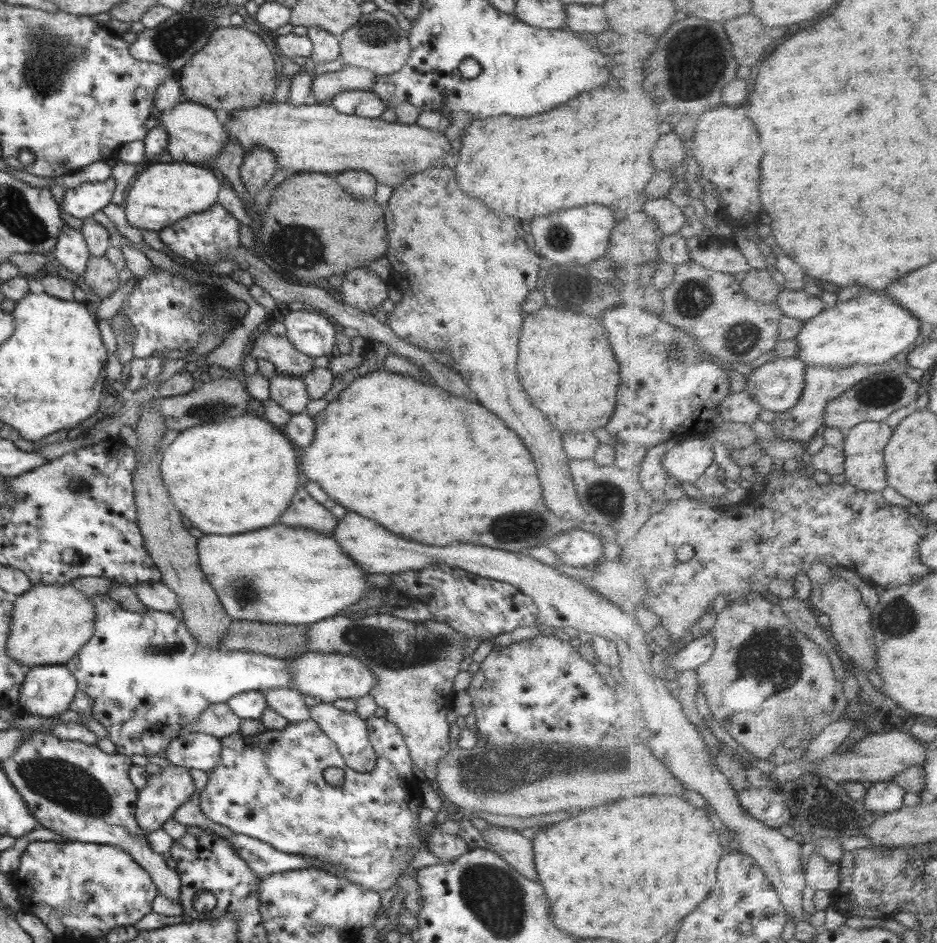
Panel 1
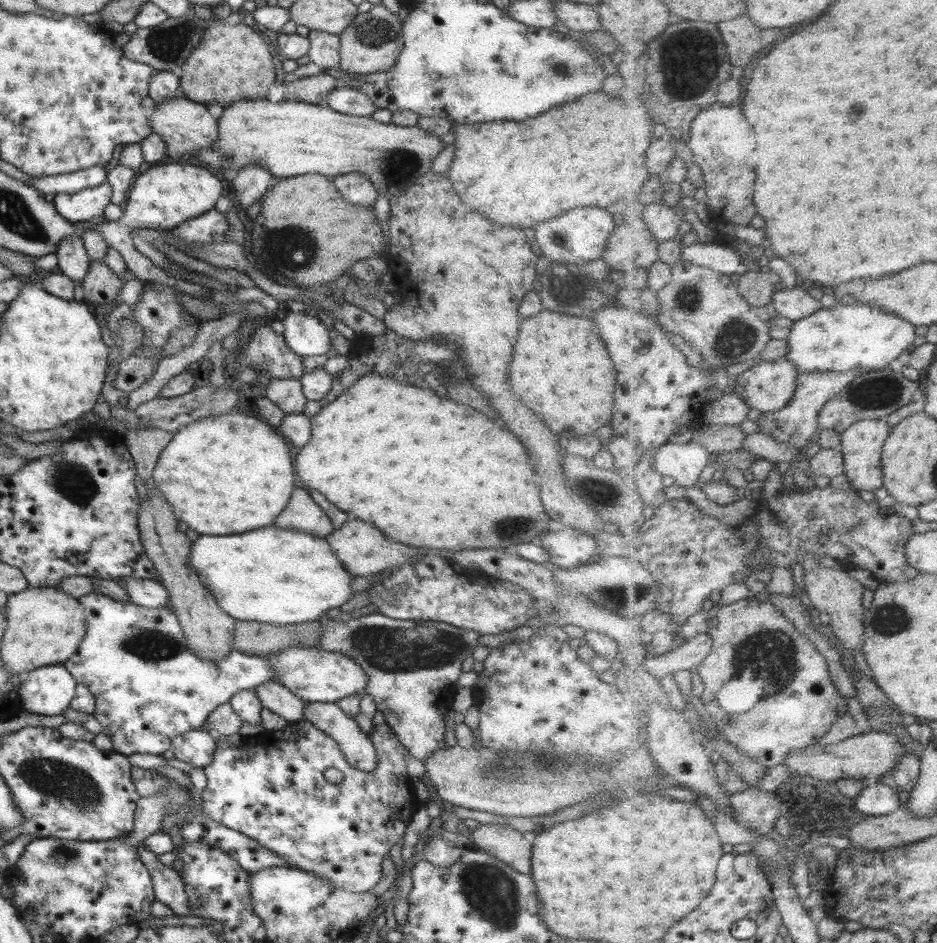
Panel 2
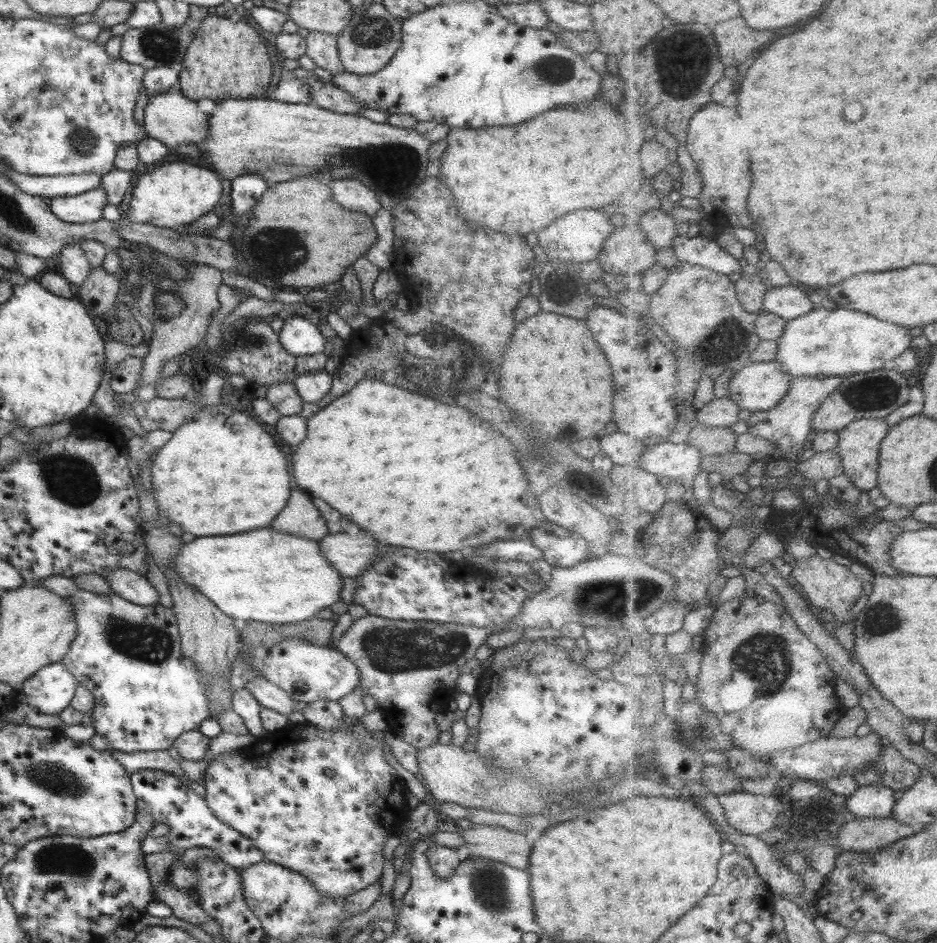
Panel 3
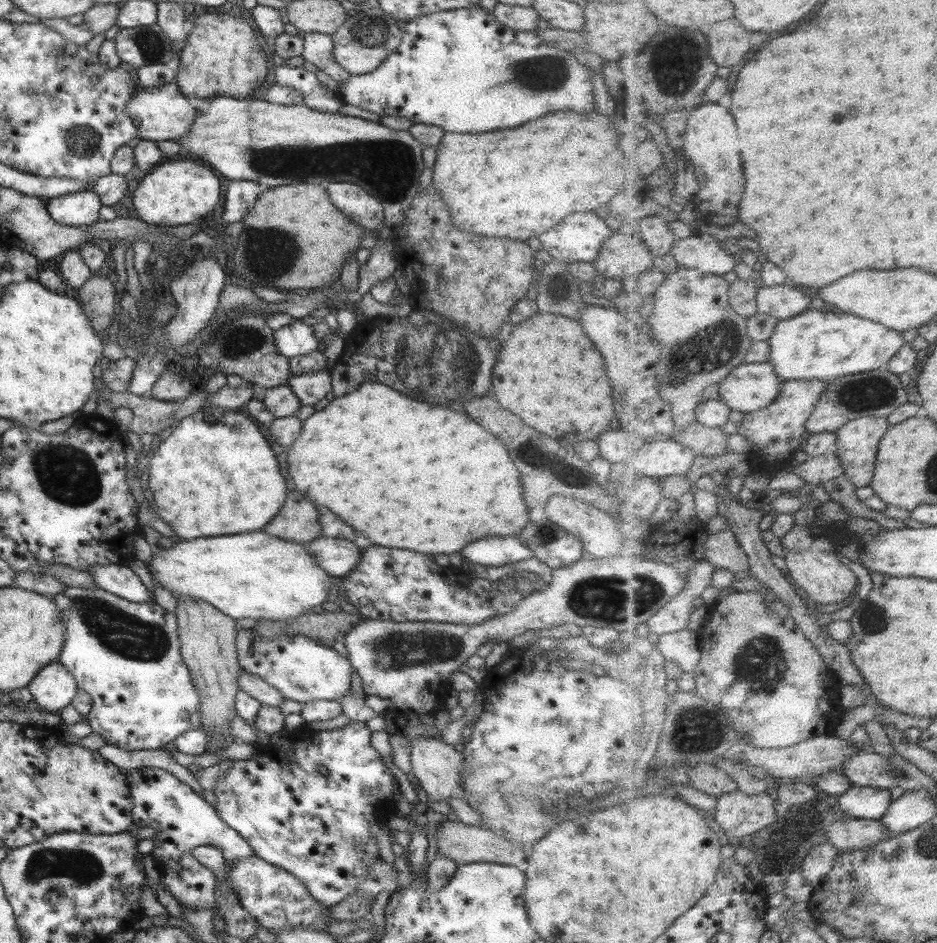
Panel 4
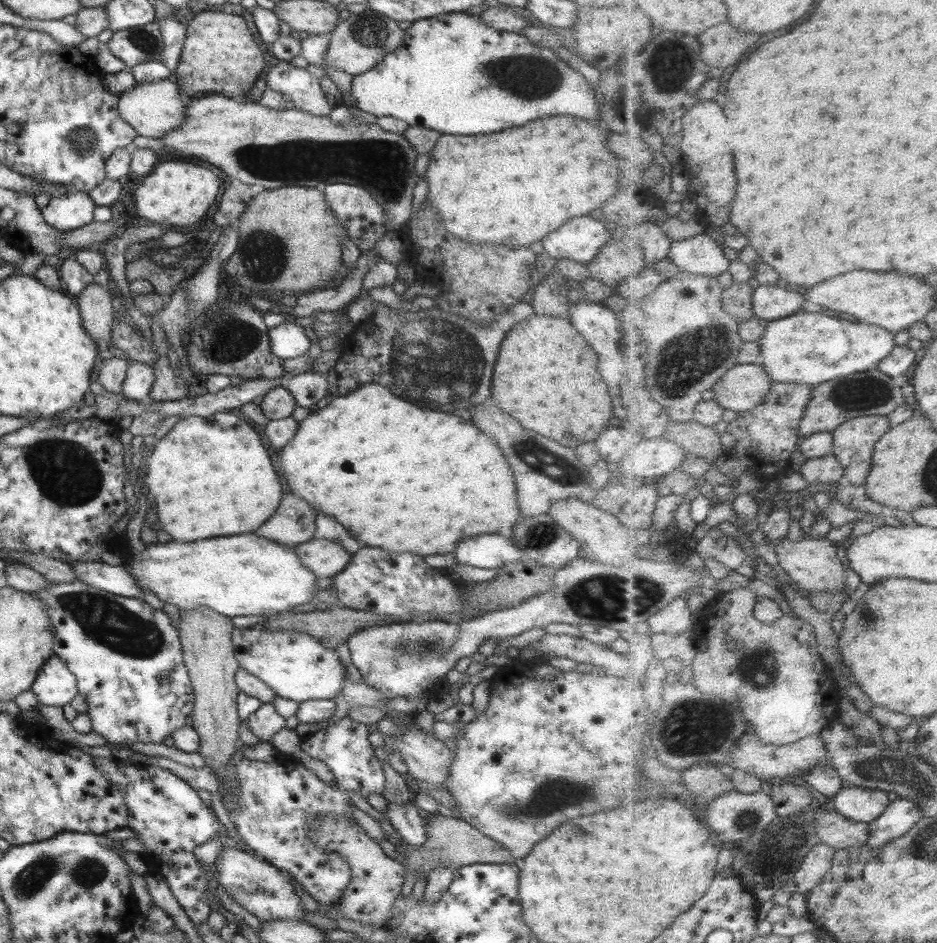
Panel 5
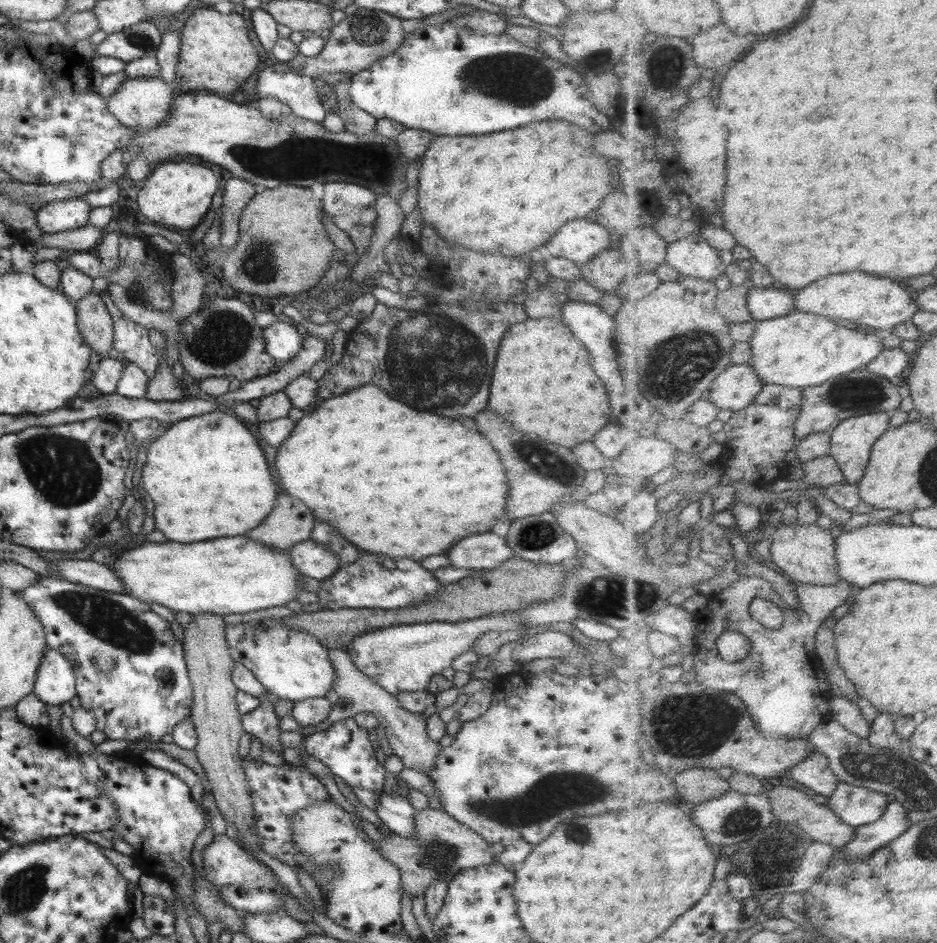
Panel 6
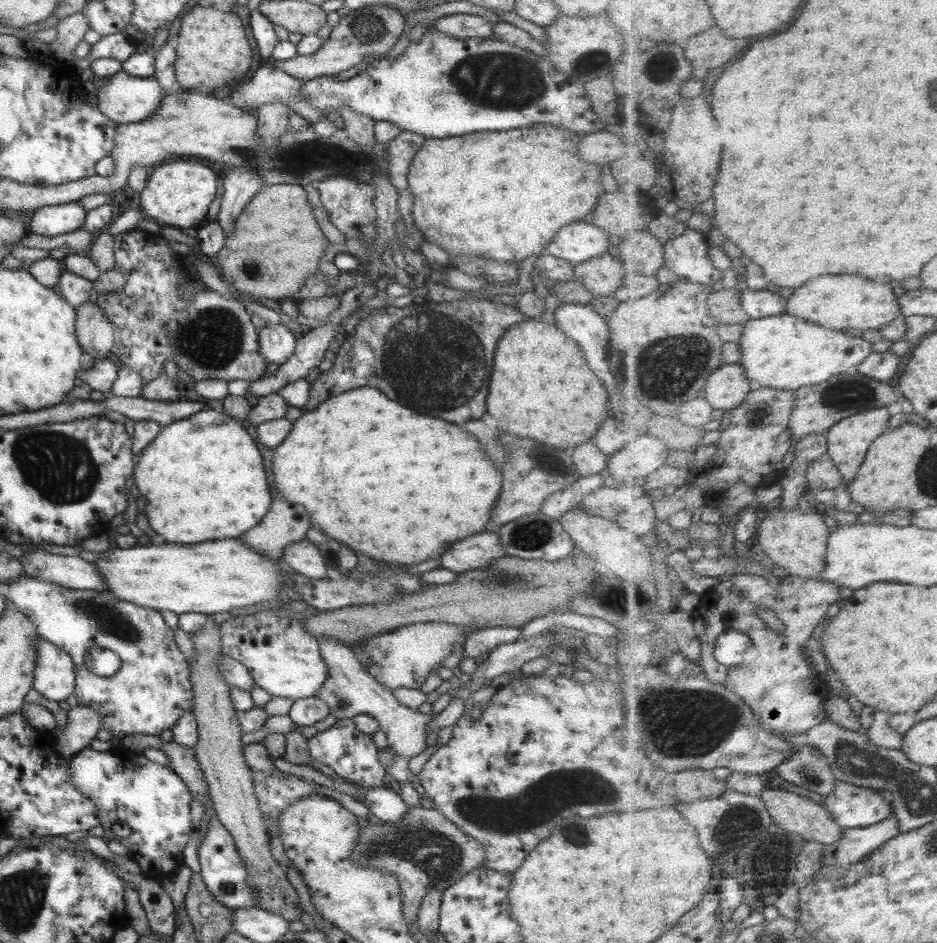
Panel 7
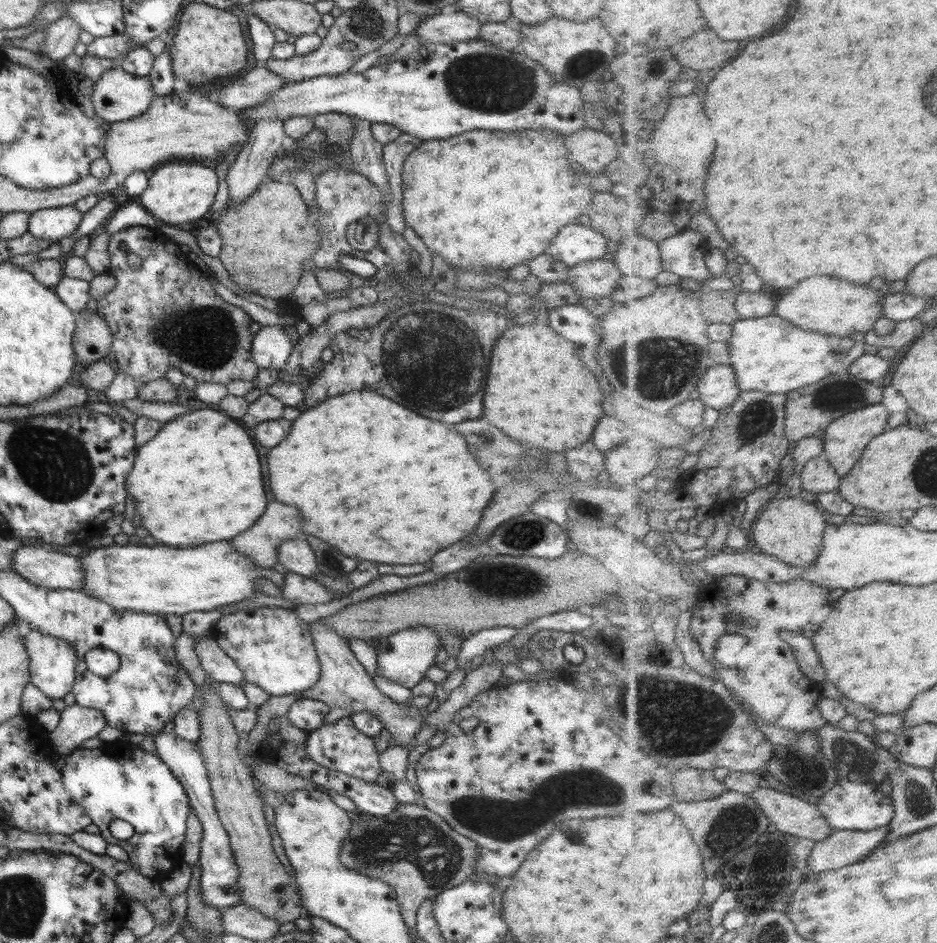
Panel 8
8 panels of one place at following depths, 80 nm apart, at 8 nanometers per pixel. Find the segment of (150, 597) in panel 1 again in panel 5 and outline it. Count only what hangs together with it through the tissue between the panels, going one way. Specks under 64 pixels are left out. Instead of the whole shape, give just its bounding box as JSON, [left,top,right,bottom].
[71,562,142,598]

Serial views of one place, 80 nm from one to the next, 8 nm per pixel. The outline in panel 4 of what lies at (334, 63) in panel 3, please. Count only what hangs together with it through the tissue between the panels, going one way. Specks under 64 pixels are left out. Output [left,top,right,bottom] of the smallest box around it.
[300,33,349,85]

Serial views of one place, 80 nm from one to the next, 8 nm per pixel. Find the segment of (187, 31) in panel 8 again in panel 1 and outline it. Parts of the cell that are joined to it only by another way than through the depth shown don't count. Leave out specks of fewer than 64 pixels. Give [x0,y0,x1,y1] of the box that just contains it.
[176,26,276,114]

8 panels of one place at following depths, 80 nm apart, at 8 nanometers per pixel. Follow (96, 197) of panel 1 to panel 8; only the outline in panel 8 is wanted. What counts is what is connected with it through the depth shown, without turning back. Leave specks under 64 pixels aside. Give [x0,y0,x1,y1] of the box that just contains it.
[26,205,82,242]

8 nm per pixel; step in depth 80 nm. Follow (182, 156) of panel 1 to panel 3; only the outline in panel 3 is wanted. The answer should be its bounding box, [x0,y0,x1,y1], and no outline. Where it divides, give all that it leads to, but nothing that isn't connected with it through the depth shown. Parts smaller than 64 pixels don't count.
[143,85,207,150]

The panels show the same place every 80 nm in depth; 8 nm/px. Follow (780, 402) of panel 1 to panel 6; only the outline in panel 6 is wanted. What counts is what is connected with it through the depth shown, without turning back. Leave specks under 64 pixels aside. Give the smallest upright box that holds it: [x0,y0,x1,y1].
[709,364,764,411]

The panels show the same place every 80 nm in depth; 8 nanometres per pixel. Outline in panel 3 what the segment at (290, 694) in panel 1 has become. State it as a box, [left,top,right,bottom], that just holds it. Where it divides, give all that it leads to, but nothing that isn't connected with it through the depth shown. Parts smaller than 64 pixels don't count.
[245,677,295,717]

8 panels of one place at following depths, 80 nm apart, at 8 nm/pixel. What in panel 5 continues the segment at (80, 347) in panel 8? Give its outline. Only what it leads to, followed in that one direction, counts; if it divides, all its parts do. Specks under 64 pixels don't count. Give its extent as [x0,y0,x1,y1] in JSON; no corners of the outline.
[73,281,117,348]

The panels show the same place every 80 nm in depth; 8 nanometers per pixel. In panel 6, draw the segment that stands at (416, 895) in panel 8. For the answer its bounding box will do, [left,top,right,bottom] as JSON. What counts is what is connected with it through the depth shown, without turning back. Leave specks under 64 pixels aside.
[373,807,498,898]

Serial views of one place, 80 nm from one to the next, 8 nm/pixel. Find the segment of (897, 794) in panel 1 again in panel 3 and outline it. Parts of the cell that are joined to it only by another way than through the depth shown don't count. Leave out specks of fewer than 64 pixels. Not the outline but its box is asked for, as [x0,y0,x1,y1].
[846,783,898,818]

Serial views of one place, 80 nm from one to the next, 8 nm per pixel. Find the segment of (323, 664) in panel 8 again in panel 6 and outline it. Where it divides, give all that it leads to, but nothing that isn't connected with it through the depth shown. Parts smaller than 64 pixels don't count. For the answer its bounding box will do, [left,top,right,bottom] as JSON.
[325,649,440,774]

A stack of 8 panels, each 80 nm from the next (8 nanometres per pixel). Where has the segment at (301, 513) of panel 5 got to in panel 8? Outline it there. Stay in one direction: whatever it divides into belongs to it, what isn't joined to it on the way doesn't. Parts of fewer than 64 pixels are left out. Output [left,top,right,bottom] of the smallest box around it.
[229,502,301,568]

